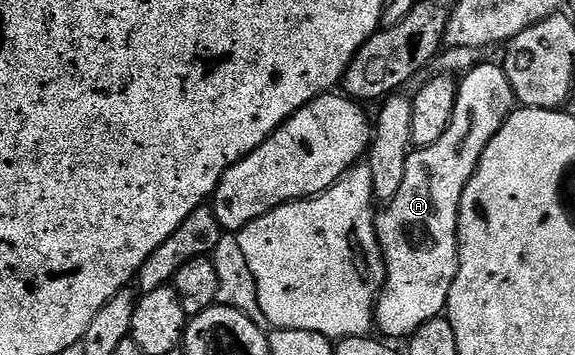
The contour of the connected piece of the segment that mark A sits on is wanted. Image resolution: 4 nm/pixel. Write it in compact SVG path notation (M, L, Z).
M478 61L460 79L455 112L447 132L435 144L410 153L403 185L382 209L385 211L375 218L377 239L385 258L385 285L377 295L375 326L386 339L408 339L427 320L446 313L451 284L457 275L457 217L461 197L487 144L517 105L504 65Z

